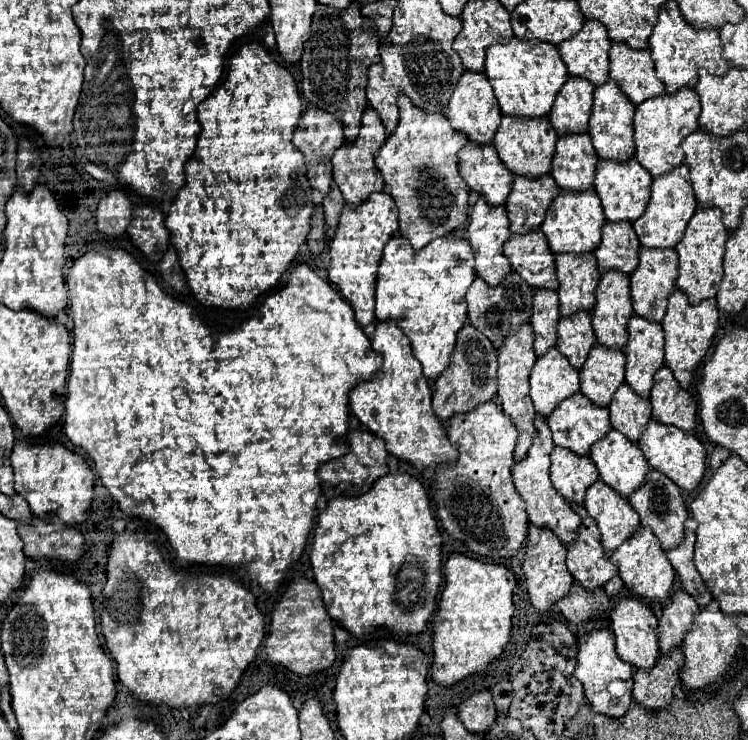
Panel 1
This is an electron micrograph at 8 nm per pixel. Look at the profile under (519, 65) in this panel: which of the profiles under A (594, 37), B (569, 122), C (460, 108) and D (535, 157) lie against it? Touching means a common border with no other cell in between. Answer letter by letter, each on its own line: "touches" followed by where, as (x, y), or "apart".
A: touches (562, 59)
B: touches (557, 94)
C: touches (493, 93)
D: touches (525, 116)

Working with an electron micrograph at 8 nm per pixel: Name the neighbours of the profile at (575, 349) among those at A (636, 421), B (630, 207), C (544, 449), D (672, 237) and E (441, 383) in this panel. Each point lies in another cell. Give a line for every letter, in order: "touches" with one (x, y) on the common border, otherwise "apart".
A: apart
B: apart
C: apart
D: apart
E: apart

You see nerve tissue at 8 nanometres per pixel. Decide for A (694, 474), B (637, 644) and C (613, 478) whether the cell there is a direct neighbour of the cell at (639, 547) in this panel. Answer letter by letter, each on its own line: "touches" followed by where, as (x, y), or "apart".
A: apart
B: touches (637, 595)
C: apart

